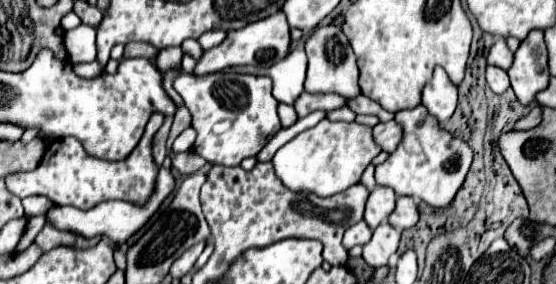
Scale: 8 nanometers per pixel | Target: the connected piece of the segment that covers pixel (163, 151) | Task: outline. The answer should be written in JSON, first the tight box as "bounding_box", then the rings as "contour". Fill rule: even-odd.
{"bounding_box":[153,117,173,163],"contour":[[[165,117],[165,123],[161,125],[161,129],[157,131],[155,139],[153,139],[153,155],[155,155],[155,163],[163,163],[163,159],[167,157],[167,137],[171,131],[173,119]]]}

